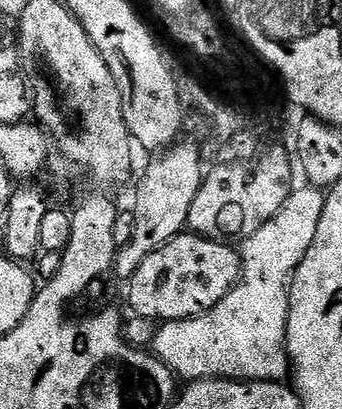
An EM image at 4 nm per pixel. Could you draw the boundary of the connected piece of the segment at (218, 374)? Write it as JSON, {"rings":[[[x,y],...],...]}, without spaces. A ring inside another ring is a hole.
{"rings":[[[309,183],[303,184],[303,186],[303,189],[295,188],[290,192],[284,207],[280,207],[280,211],[276,211],[276,215],[272,215],[272,219],[268,219],[268,223],[264,223],[264,227],[260,227],[260,231],[253,233],[247,241],[241,242],[242,275],[238,278],[238,284],[230,290],[228,295],[224,295],[224,299],[220,299],[220,303],[216,303],[216,307],[212,307],[201,317],[189,317],[183,321],[165,322],[155,332],[152,346],[153,356],[159,357],[174,372],[175,378],[182,380],[183,377],[183,382],[186,383],[196,381],[276,381],[282,383],[291,376],[290,356],[286,354],[286,320],[290,314],[290,284],[294,282],[294,272],[298,270],[302,260],[308,255],[313,240],[316,239],[316,233],[320,228],[320,217],[324,215],[324,205],[326,203],[326,193],[323,190],[317,189],[315,185]]]}

